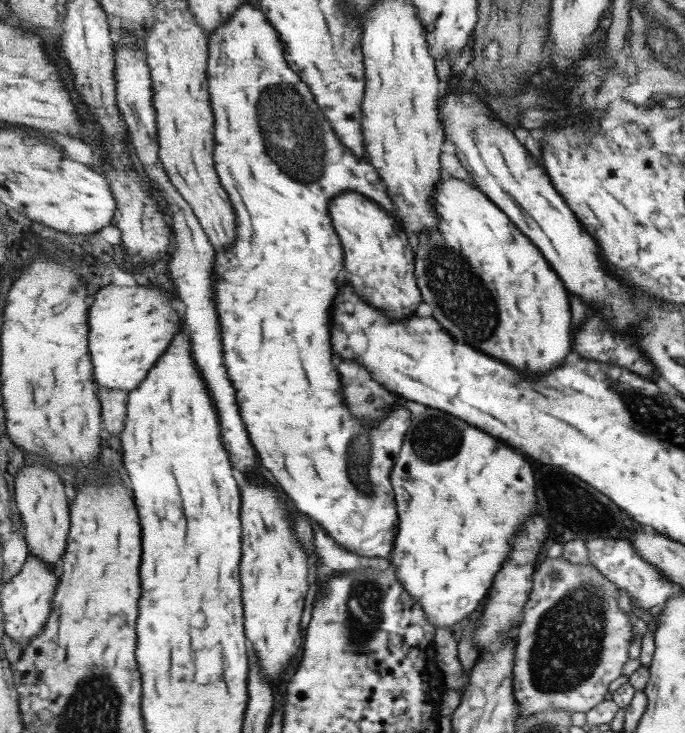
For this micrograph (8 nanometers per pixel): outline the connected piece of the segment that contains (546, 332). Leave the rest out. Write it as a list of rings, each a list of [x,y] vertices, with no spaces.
[[[444,173],[443,178],[438,181],[437,192],[434,192],[434,194],[435,212],[439,214],[439,227],[435,227],[429,232],[423,231],[414,241],[418,285],[423,294],[423,300],[432,308],[432,316],[463,344],[474,345],[479,350],[485,350],[491,356],[497,356],[497,359],[501,358],[511,367],[519,369],[527,375],[543,375],[547,374],[547,371],[555,370],[555,367],[563,366],[563,363],[567,362],[569,354],[574,350],[575,343],[574,333],[571,329],[570,292],[567,290],[562,277],[558,275],[553,265],[543,255],[542,249],[510,219],[510,216],[507,216],[506,212],[503,212],[502,208],[499,208],[498,204],[495,204],[494,200],[490,199],[490,196],[487,196],[479,188],[471,186],[469,182]]]

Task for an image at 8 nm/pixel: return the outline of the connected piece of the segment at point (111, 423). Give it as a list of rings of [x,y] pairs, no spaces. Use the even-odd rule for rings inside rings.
[[[98,386],[98,392],[102,404],[103,426],[111,436],[119,437],[126,430],[130,391]]]

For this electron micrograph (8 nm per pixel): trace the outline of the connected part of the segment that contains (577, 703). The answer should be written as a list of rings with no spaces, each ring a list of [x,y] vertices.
[[[562,554],[560,557],[542,557],[539,560],[534,587],[526,603],[524,622],[518,628],[515,642],[514,679],[519,716],[529,717],[551,709],[586,713],[605,700],[611,682],[621,678],[625,664],[631,660],[629,648],[635,640],[633,620],[619,608],[619,592],[621,588],[609,577],[603,576],[595,566],[571,563]]]

